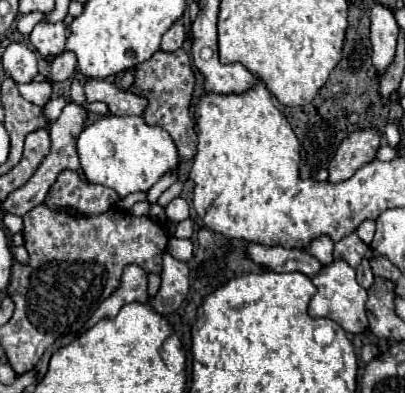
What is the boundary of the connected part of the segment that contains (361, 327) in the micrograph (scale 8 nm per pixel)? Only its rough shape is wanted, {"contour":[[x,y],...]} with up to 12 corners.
{"contour":[[344,260],[312,278],[312,318],[364,332],[366,290]]}

